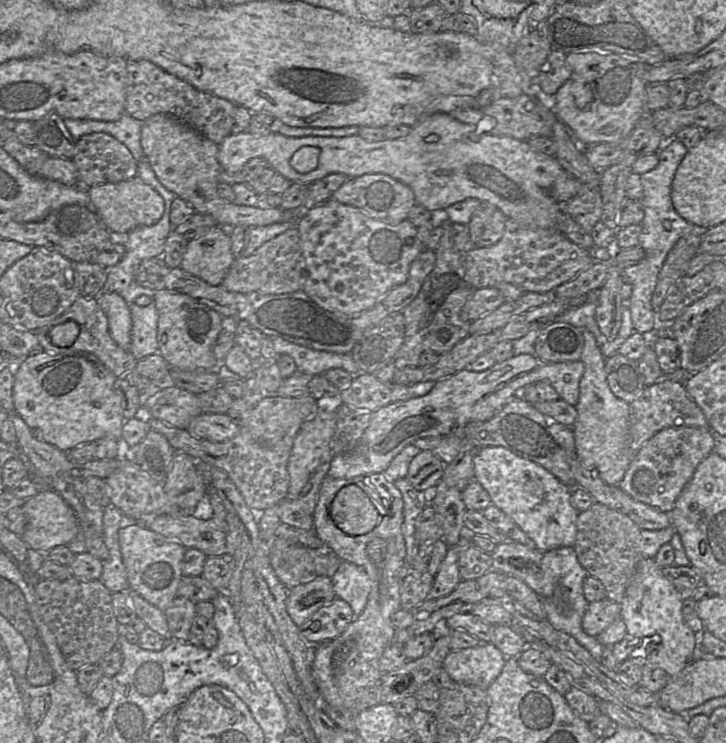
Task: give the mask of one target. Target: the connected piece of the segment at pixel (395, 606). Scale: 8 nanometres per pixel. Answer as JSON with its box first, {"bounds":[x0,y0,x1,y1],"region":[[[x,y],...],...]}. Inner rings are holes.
{"bounds":[311,473,406,713],"region":[[[375,473],[375,474],[370,474],[370,475],[364,476],[364,477],[355,477],[355,478],[351,478],[351,479],[332,478],[332,477],[326,476],[323,479],[323,483],[322,483],[320,491],[318,493],[317,502],[316,502],[314,512],[312,514],[312,518],[313,518],[313,531],[314,531],[314,533],[316,535],[316,537],[319,539],[319,541],[321,543],[321,547],[331,555],[333,560],[335,560],[337,563],[343,564],[344,566],[346,566],[350,569],[354,569],[354,570],[359,571],[359,572],[365,572],[369,578],[369,593],[368,593],[367,599],[366,599],[366,604],[365,604],[362,612],[360,613],[360,615],[356,619],[352,620],[352,622],[347,626],[347,628],[345,629],[345,631],[341,635],[339,635],[338,637],[334,638],[333,640],[331,640],[329,642],[321,643],[315,647],[314,660],[313,660],[312,665],[311,665],[311,673],[312,673],[314,682],[317,686],[317,689],[319,691],[319,694],[321,695],[323,702],[326,705],[333,706],[333,707],[343,707],[343,708],[355,710],[358,713],[360,713],[363,710],[366,710],[368,708],[371,708],[373,706],[380,704],[381,684],[382,684],[383,673],[379,670],[379,660],[380,660],[382,653],[386,649],[386,647],[389,646],[390,644],[392,644],[394,642],[394,639],[395,639],[395,629],[393,628],[393,626],[391,624],[391,616],[395,612],[397,612],[398,610],[401,609],[400,585],[399,585],[398,580],[396,580],[396,576],[403,569],[403,566],[405,564],[404,558],[406,555],[405,540],[404,540],[404,535],[402,533],[403,501],[402,501],[400,492],[395,488],[394,484],[390,483],[389,481],[387,481],[385,479],[385,477],[382,475],[382,473]],[[349,485],[357,485],[359,488],[361,488],[365,492],[365,494],[369,498],[373,498],[376,502],[380,503],[387,510],[387,514],[384,515],[383,517],[380,517],[380,515],[378,514],[378,524],[376,525],[376,527],[374,527],[371,531],[369,531],[363,535],[359,535],[359,536],[350,536],[350,535],[344,534],[342,531],[340,531],[334,525],[334,523],[330,517],[330,504],[331,504],[333,498],[335,497],[335,494],[340,489],[347,487]]]}

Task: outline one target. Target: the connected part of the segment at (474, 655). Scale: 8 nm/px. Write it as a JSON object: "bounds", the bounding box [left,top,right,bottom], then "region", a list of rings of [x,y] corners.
{"bounds":[442,642,504,687],"region":[[[480,642],[474,647],[449,652],[442,668],[455,684],[483,687],[499,674],[504,661],[504,655],[492,643]]]}

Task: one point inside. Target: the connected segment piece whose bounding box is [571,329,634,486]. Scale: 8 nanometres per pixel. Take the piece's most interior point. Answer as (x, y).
(600, 429)

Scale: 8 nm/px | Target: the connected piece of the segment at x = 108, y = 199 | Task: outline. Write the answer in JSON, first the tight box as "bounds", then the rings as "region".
{"bounds":[88,176,164,234],"region":[[[137,176],[118,183],[92,186],[88,194],[92,209],[113,233],[127,234],[137,227],[154,225],[164,212],[162,197]]]}

